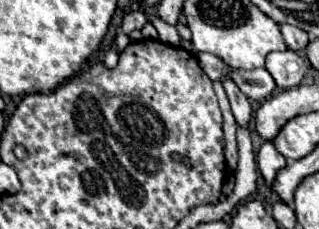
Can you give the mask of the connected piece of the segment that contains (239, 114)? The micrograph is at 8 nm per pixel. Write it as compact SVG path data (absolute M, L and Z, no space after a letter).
M224 81L224 89L226 89L226 95L230 99L230 109L234 113L234 119L240 127L248 127L250 123L250 117L252 117L252 109L250 109L250 103L248 99L240 93L240 89L234 85L234 81Z

